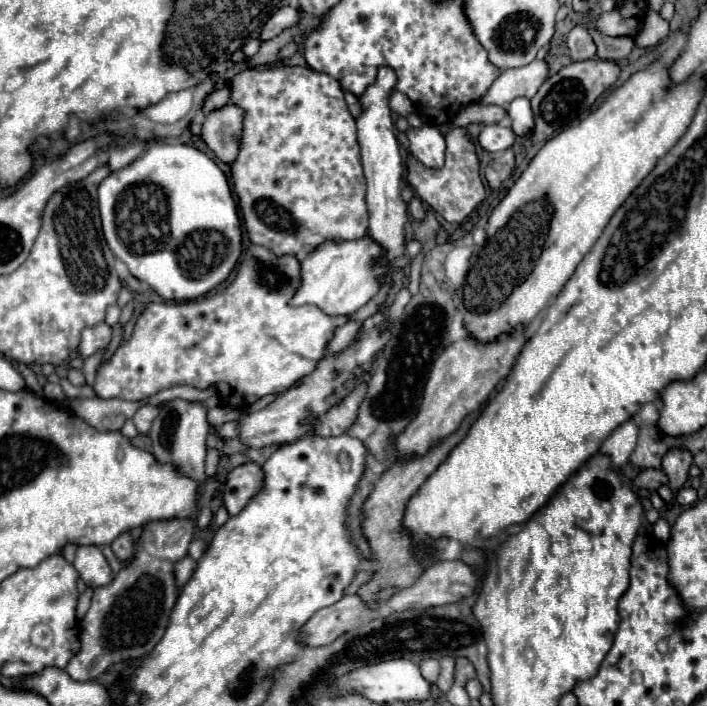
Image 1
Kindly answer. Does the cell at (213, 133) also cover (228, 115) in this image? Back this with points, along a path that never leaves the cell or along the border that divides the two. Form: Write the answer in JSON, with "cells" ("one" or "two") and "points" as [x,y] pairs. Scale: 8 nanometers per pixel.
{"cells":"one","points":[[215,122]]}

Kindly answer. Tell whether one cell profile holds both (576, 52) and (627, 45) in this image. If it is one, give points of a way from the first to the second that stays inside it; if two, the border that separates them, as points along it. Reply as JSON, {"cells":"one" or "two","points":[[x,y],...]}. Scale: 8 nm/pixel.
{"cells":"two","points":[[587,26],[589,34],[591,34],[593,40],[595,41],[595,44],[597,45],[597,57]]}

